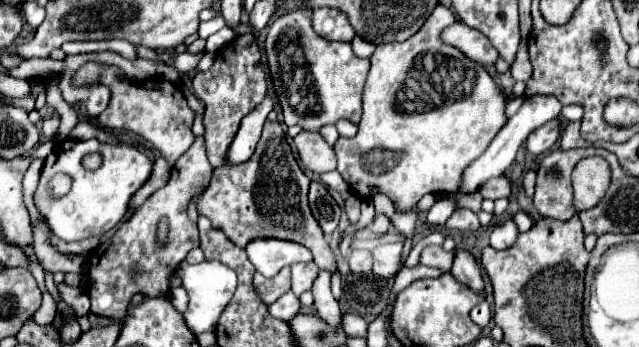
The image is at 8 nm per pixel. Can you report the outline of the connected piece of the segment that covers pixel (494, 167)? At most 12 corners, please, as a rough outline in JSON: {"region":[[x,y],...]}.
{"region":[[527,97],[479,159],[457,195],[503,175],[529,133],[561,111],[557,97]]}

